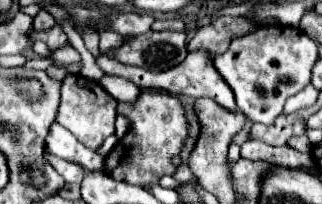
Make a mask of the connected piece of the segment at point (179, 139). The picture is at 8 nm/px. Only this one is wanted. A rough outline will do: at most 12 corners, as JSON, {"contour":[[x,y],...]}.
{"contour":[[143,90],[105,172],[137,186],[173,174],[187,122],[179,98]]}

